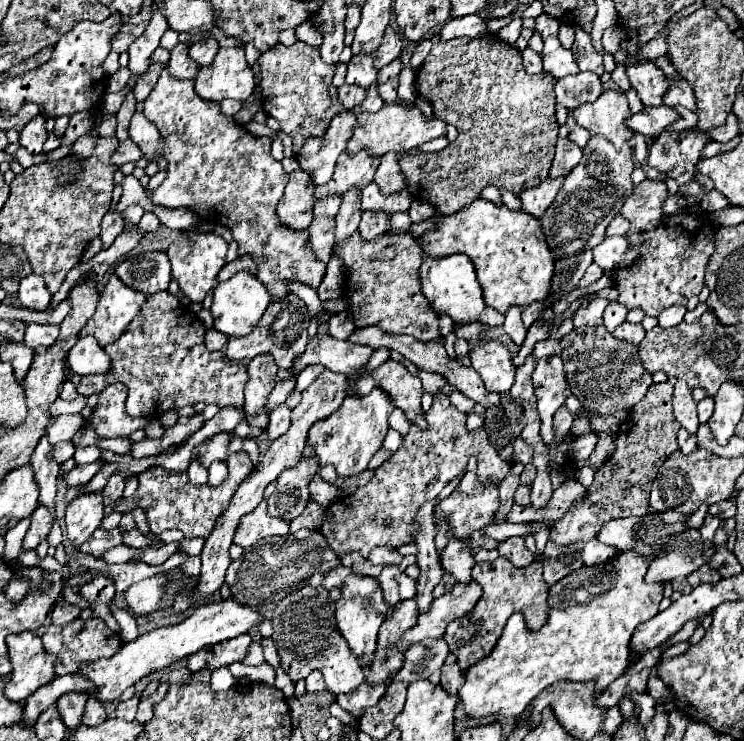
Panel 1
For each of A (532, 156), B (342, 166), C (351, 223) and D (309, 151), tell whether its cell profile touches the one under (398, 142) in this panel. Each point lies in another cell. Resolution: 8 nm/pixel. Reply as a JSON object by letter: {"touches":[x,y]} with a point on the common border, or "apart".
{"A":{"touches":[440,119]},"B":{"touches":[361,151]},"C":"apart","D":{"touches":[352,132]}}

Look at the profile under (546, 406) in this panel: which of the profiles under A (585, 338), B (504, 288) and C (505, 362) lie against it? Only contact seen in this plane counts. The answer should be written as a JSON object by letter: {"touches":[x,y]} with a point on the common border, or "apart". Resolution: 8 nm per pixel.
{"A":{"touches":[564,372]},"B":"apart","C":"apart"}

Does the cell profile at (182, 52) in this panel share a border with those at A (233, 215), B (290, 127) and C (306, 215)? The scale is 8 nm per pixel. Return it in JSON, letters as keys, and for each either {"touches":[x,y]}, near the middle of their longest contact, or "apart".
{"A":{"touches":[174,75]},"B":"apart","C":"apart"}

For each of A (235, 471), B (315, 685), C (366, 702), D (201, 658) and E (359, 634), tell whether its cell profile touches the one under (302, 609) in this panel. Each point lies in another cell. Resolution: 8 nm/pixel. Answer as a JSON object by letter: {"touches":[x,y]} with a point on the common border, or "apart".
{"A":"apart","B":{"touches":[322,677]},"C":{"touches":[351,691]},"D":"apart","E":{"touches":[344,638]}}

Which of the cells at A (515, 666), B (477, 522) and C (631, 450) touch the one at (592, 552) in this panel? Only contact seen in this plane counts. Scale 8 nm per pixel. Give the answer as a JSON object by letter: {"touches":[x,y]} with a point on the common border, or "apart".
{"A":{"touches":[602,562]},"B":"apart","C":{"touches":[582,548]}}

